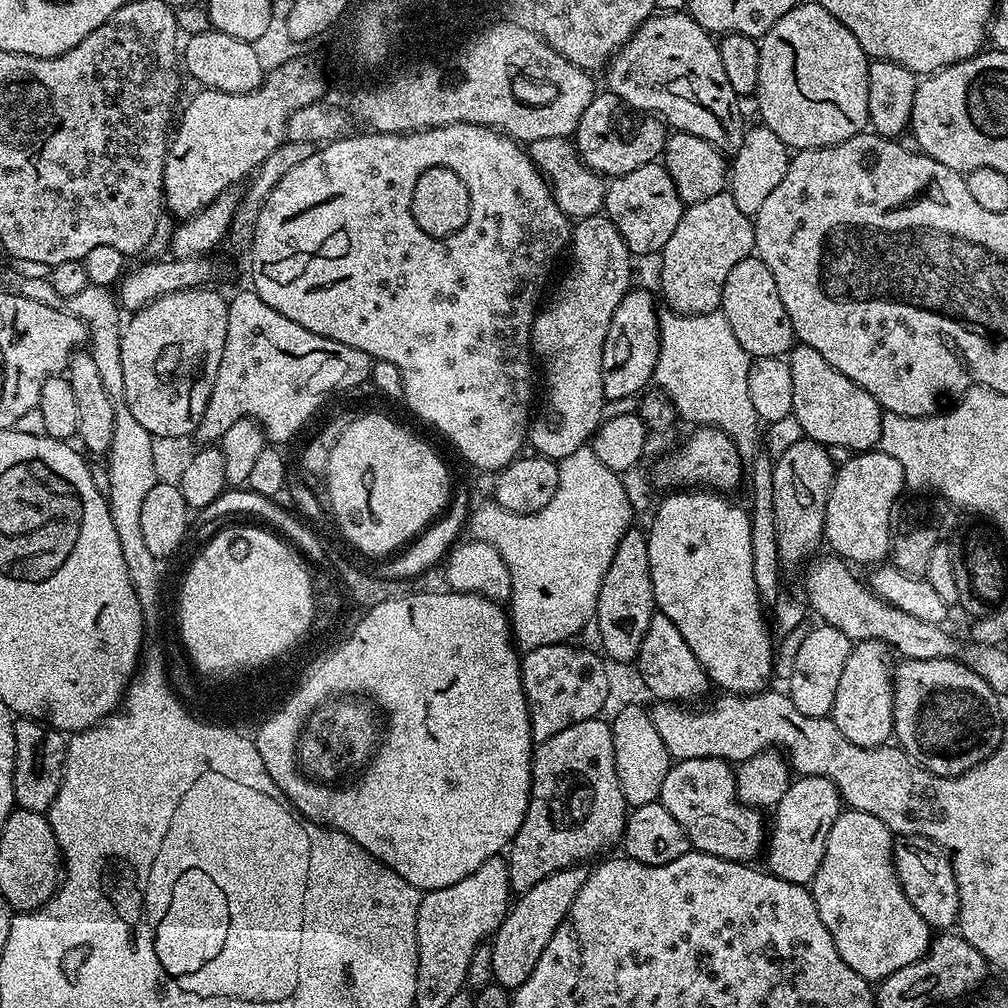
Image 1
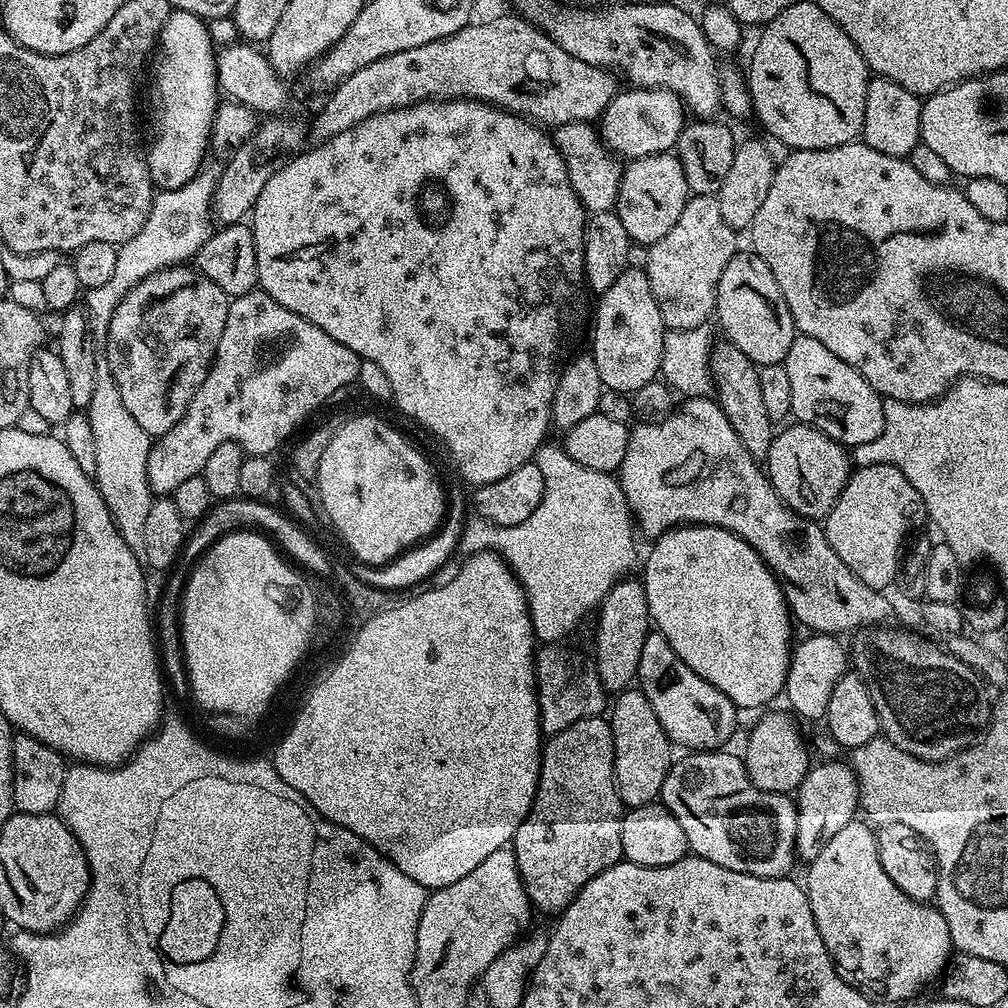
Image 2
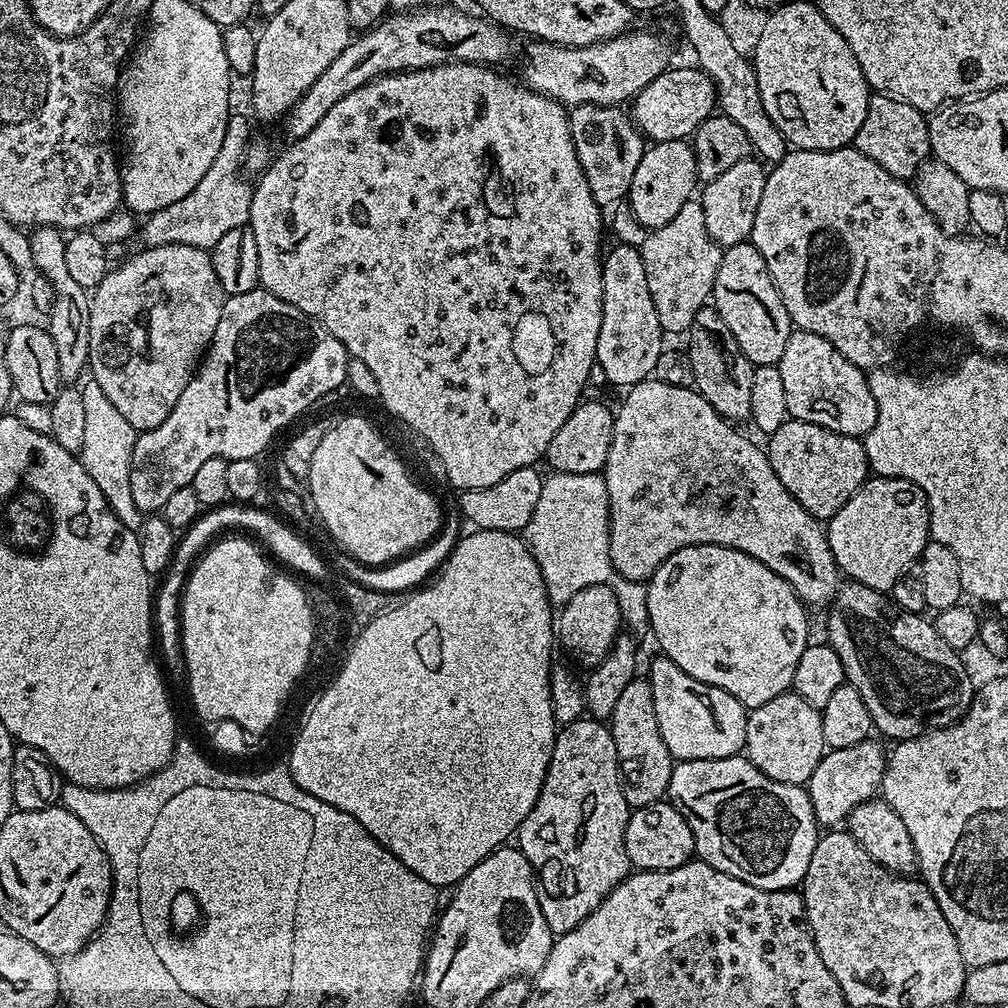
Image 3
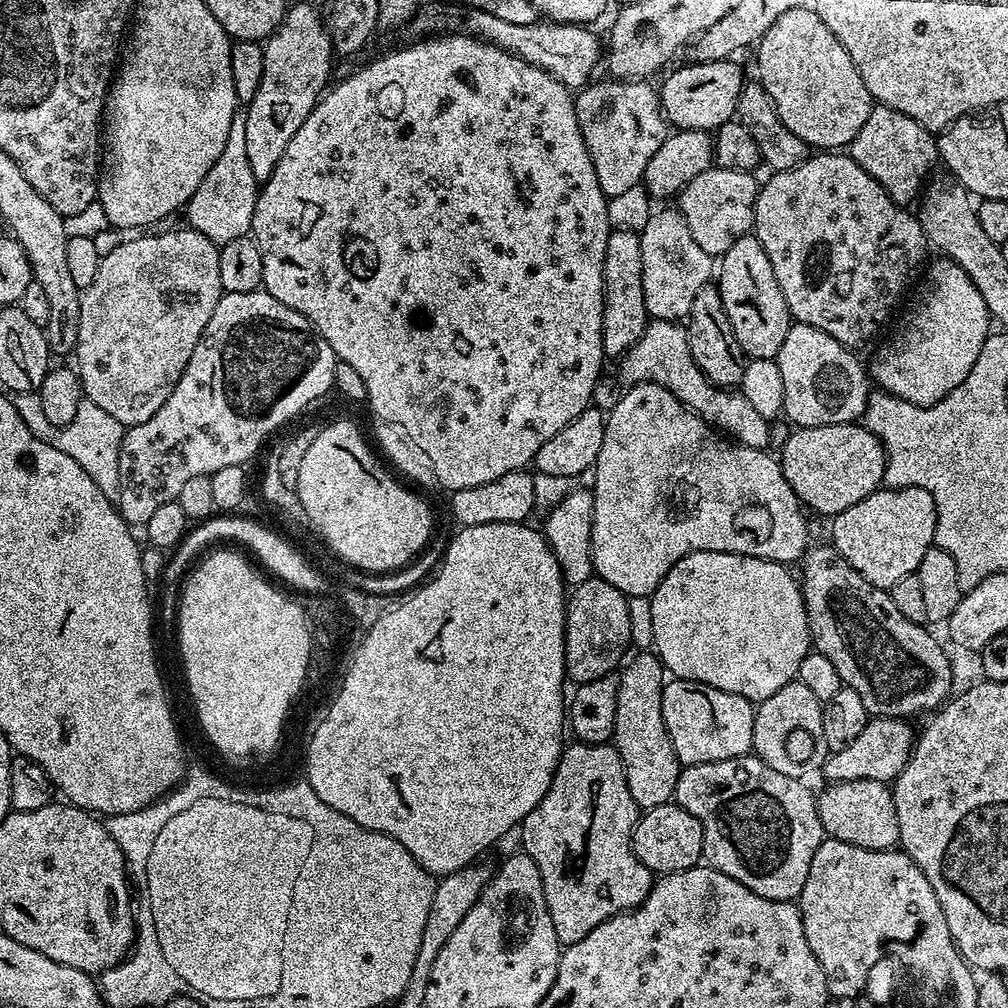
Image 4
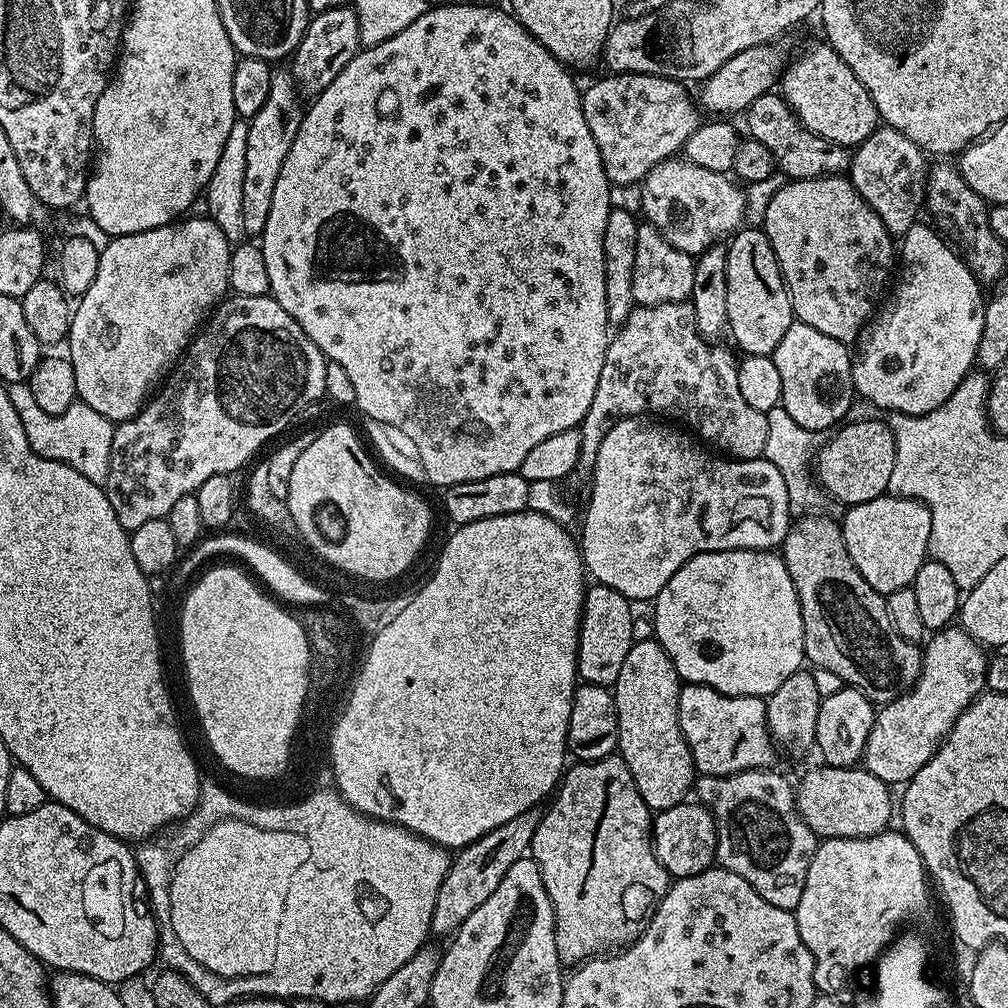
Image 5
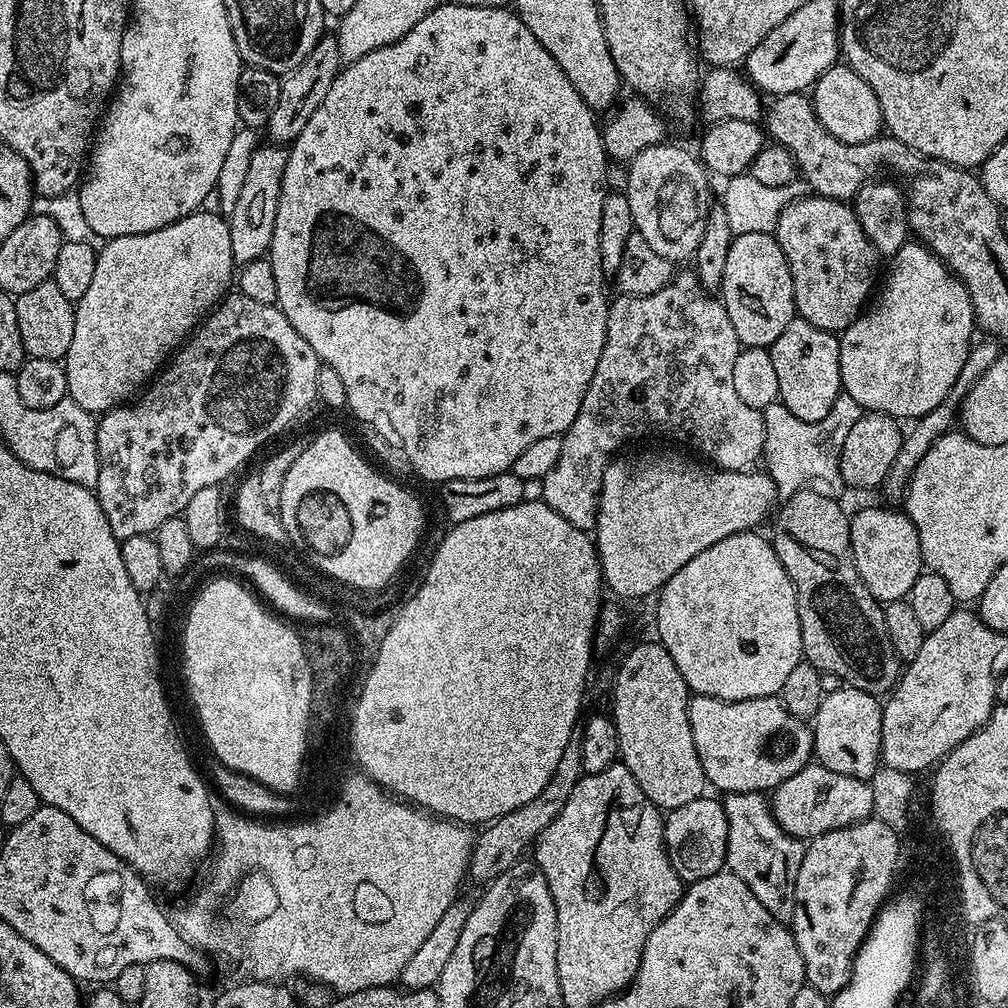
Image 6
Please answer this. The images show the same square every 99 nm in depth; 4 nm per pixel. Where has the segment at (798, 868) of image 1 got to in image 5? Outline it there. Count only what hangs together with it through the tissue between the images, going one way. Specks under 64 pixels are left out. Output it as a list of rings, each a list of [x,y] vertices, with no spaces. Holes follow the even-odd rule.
[[[949,626],[937,631],[933,636],[936,637],[923,645],[920,676],[916,679],[916,684],[897,700],[892,700],[877,711],[870,738],[866,738],[862,767],[874,774],[874,778],[882,778],[882,782],[889,786],[903,786],[912,780],[914,774],[918,774],[918,770],[922,770],[922,766],[930,762],[954,722],[972,705],[973,700],[985,691],[984,683],[990,656],[981,644],[970,638],[970,634],[966,634],[959,626]]]

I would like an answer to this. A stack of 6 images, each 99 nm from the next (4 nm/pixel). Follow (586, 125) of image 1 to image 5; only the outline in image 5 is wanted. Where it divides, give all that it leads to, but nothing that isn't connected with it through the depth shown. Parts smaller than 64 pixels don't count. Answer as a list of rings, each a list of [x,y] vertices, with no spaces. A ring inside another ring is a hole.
[[[775,43],[750,46],[750,50],[742,50],[742,54],[734,54],[730,62],[722,62],[714,74],[699,85],[698,104],[705,113],[715,114],[720,118],[731,117],[731,112],[747,113],[748,108],[763,92],[771,92],[777,87],[782,73],[786,67],[786,59],[776,49]]]

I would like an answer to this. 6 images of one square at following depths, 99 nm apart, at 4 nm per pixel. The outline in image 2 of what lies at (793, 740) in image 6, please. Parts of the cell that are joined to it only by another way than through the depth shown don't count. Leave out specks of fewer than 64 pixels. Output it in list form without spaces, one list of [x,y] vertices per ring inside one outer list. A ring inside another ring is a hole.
[[[649,631],[646,642],[642,642],[636,680],[650,706],[654,706],[654,714],[658,714],[658,722],[662,722],[662,730],[673,745],[680,747],[681,744],[684,750],[720,750],[727,745],[724,743],[736,728],[736,705],[722,690],[698,678],[698,674],[674,654],[674,646],[670,646],[660,632]]]

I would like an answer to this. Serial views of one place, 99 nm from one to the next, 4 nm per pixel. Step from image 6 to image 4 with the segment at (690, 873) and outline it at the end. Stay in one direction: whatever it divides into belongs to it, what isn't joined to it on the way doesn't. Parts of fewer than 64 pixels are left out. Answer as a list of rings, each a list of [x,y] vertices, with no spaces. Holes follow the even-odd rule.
[[[669,802],[641,811],[632,832],[632,853],[654,874],[681,872],[697,867],[704,854],[702,822],[681,804]]]

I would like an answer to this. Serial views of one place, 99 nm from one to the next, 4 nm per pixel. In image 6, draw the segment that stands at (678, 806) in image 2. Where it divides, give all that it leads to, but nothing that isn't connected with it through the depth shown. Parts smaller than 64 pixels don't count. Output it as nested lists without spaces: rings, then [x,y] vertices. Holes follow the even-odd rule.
[[[730,792],[723,797],[722,803],[728,823],[727,871],[742,878],[742,882],[754,890],[754,898],[758,898],[758,902],[762,902],[762,906],[778,918],[778,922],[788,924],[794,918],[796,909],[796,883],[805,841],[797,840],[778,826],[769,797],[764,792]]]

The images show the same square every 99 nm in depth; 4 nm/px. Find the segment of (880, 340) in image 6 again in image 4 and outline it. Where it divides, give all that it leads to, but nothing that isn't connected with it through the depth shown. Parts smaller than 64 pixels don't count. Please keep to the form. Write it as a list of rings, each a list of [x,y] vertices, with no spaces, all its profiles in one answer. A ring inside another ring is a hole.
[[[936,258],[928,268],[928,293],[924,301],[916,308],[912,321],[908,324],[908,332],[900,336],[900,348],[888,348],[876,361],[870,364],[870,376],[876,380],[881,389],[889,392],[892,396],[900,396],[906,402],[917,404],[925,408],[931,404],[938,403],[950,390],[954,390],[970,374],[970,366],[978,362],[978,350],[982,350],[982,342],[990,334],[990,313],[978,286],[953,260],[947,258]]]

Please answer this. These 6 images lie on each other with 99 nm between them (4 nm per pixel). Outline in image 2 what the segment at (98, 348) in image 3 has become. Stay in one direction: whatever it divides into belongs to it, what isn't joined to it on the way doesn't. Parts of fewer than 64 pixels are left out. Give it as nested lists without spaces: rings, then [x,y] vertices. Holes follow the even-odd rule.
[[[177,266],[163,268],[142,278],[114,310],[108,334],[102,340],[102,356],[110,366],[110,374],[114,374],[114,382],[118,382],[122,406],[130,410],[138,426],[142,426],[149,436],[159,438],[166,435],[186,414],[198,386],[202,386],[212,361],[216,359],[229,303],[229,296],[195,267]]]

